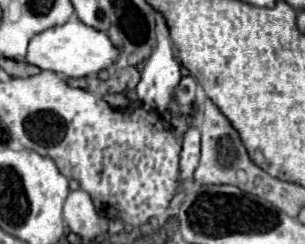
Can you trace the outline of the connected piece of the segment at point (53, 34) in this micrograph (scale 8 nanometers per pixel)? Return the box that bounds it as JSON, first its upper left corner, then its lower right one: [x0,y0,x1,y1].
[25,17,119,77]

